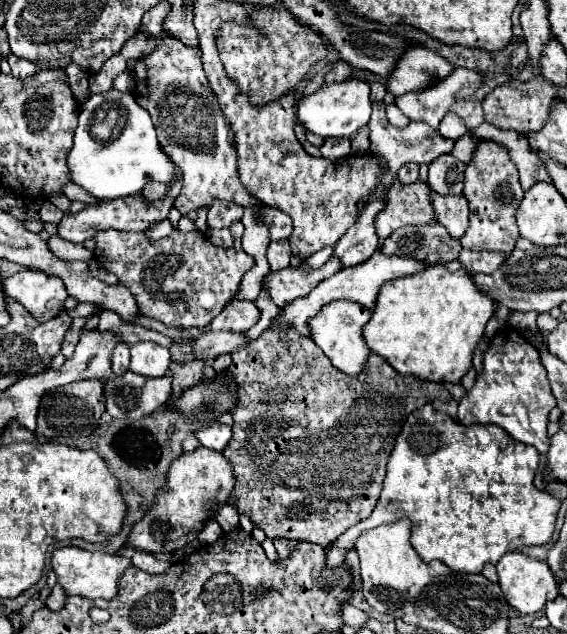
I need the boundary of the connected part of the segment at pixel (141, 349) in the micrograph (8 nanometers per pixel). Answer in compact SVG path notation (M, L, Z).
M138 343L130 347L130 371L144 377L164 377L170 365L170 351L158 343Z

